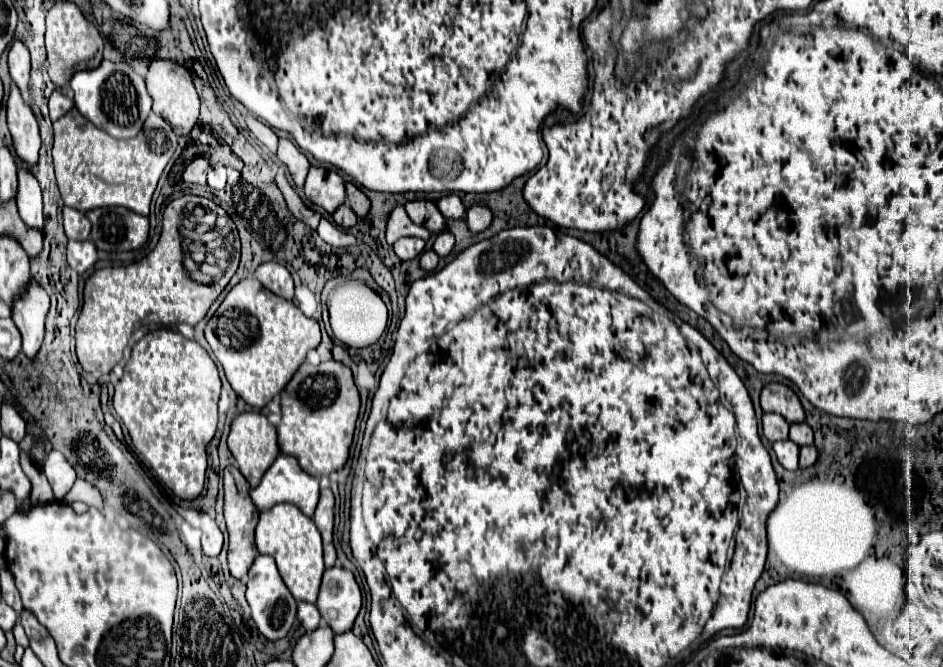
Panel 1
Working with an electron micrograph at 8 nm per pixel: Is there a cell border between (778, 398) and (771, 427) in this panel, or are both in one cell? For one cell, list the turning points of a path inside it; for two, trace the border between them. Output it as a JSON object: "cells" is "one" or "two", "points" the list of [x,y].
{"cells":"two","points":[[765,412],[772,412],[775,414],[779,413],[790,424]]}

